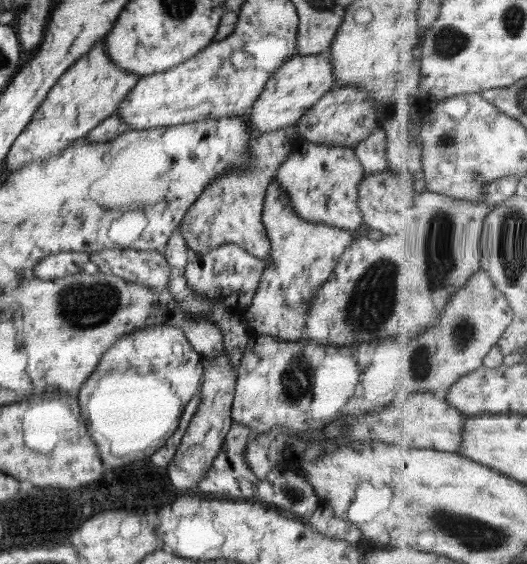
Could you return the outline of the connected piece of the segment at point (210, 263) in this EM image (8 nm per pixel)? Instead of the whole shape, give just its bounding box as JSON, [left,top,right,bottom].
[181,243,267,311]

